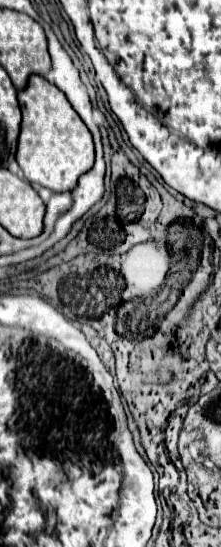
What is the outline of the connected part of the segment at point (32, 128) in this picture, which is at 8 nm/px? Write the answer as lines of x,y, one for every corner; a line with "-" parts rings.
32,75
28,79
28,85
18,91
18,103
22,109
22,123
20,123
20,135
18,135
18,149
16,149
16,161
24,173
24,177
34,185
42,185
52,191
72,191
76,187
76,181
82,173
86,173
94,163
94,143
88,127
78,119
78,113
68,103
66,95
46,81
40,75

